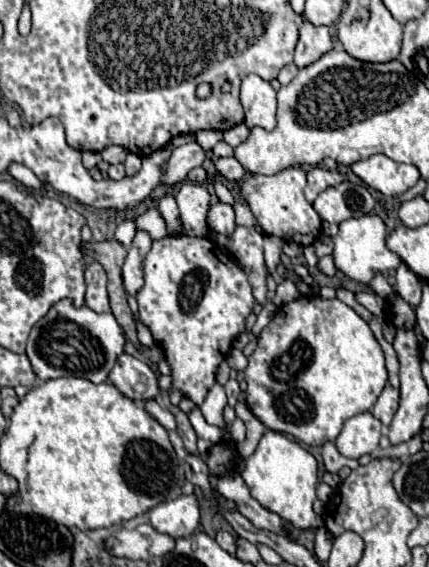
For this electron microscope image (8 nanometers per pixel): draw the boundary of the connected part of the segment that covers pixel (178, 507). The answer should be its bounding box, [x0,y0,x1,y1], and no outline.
[149,494,199,538]

